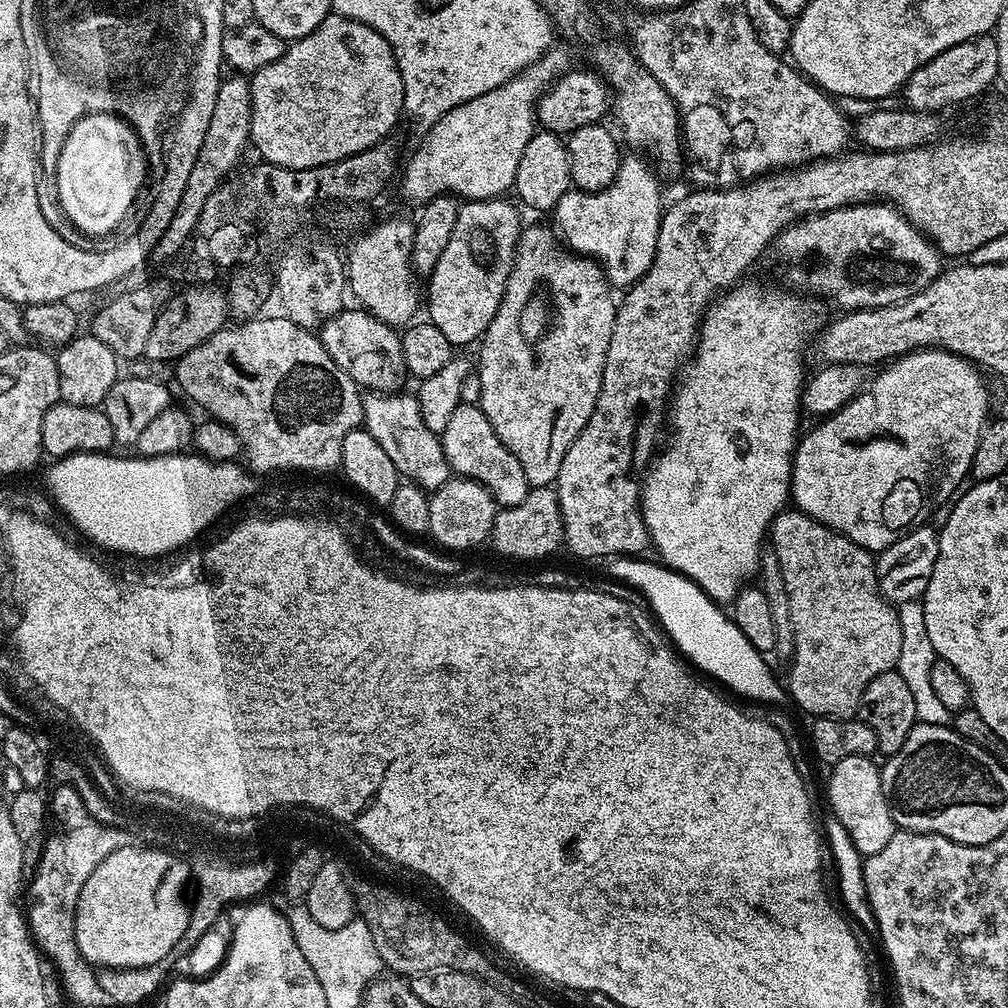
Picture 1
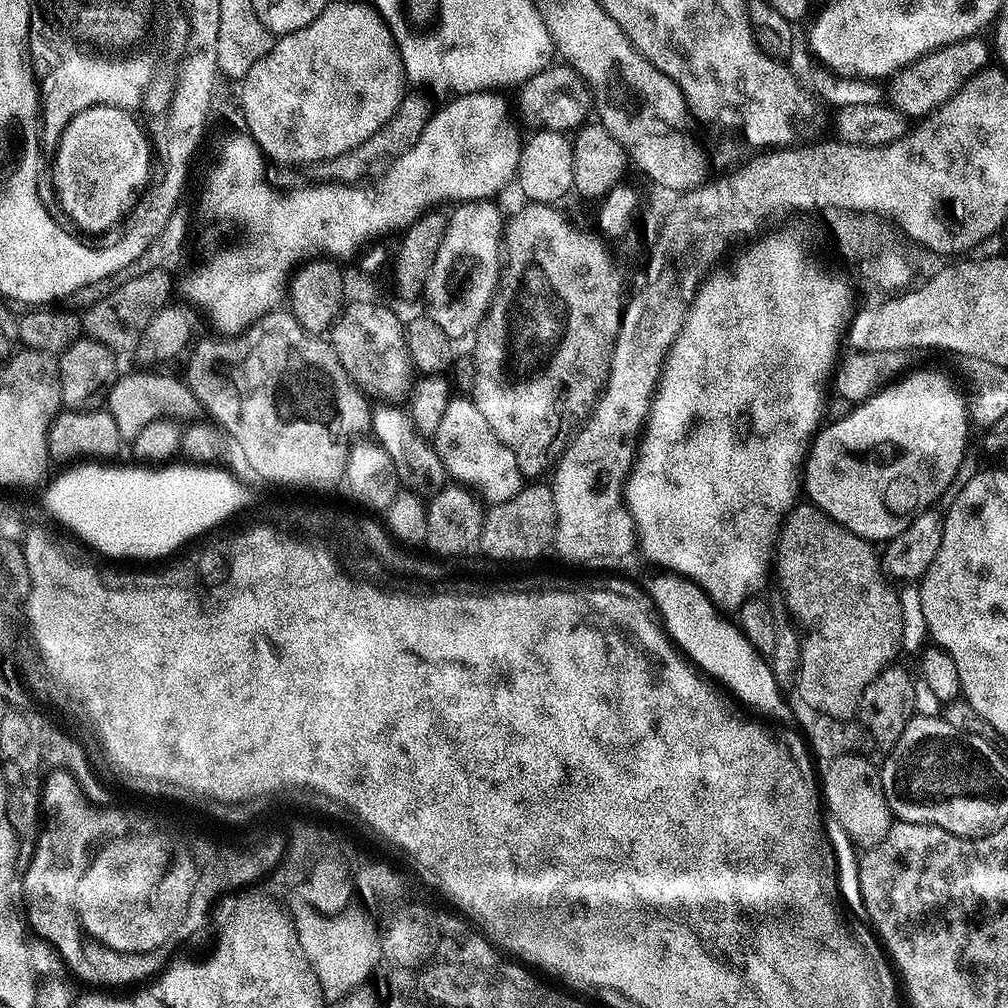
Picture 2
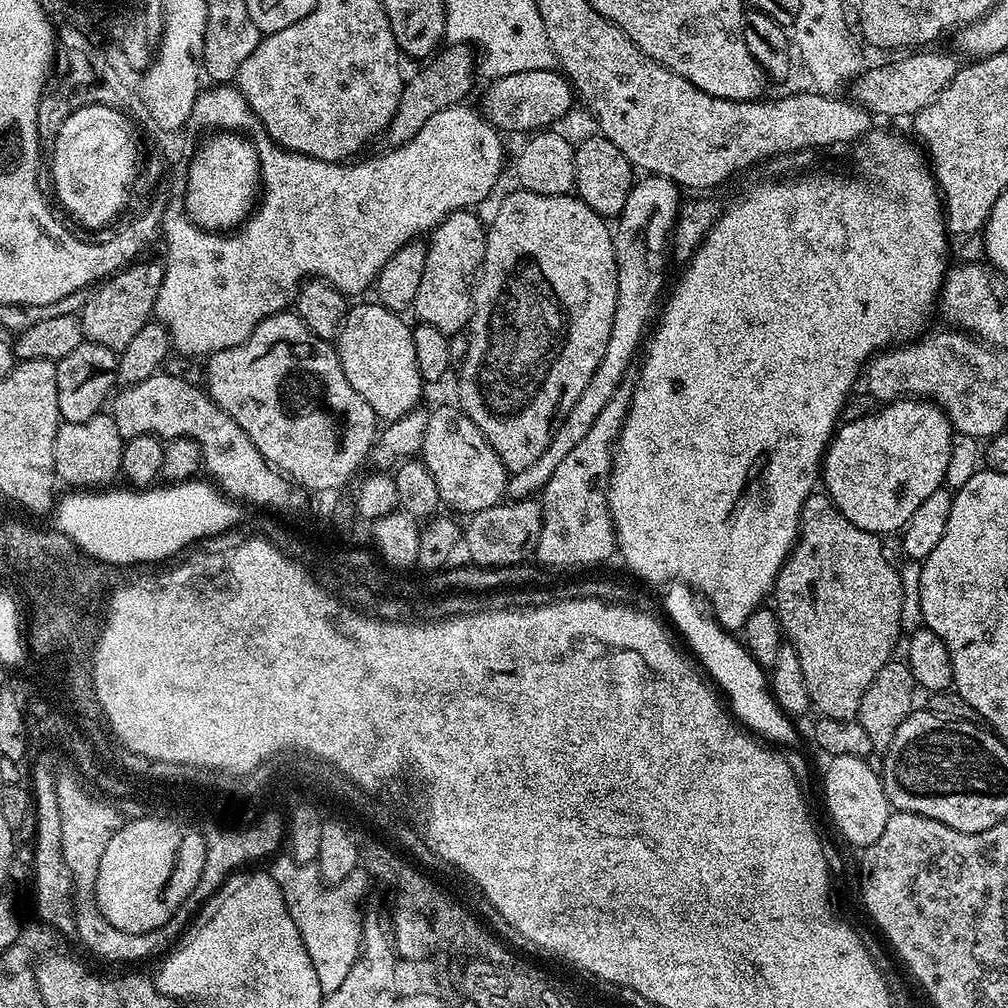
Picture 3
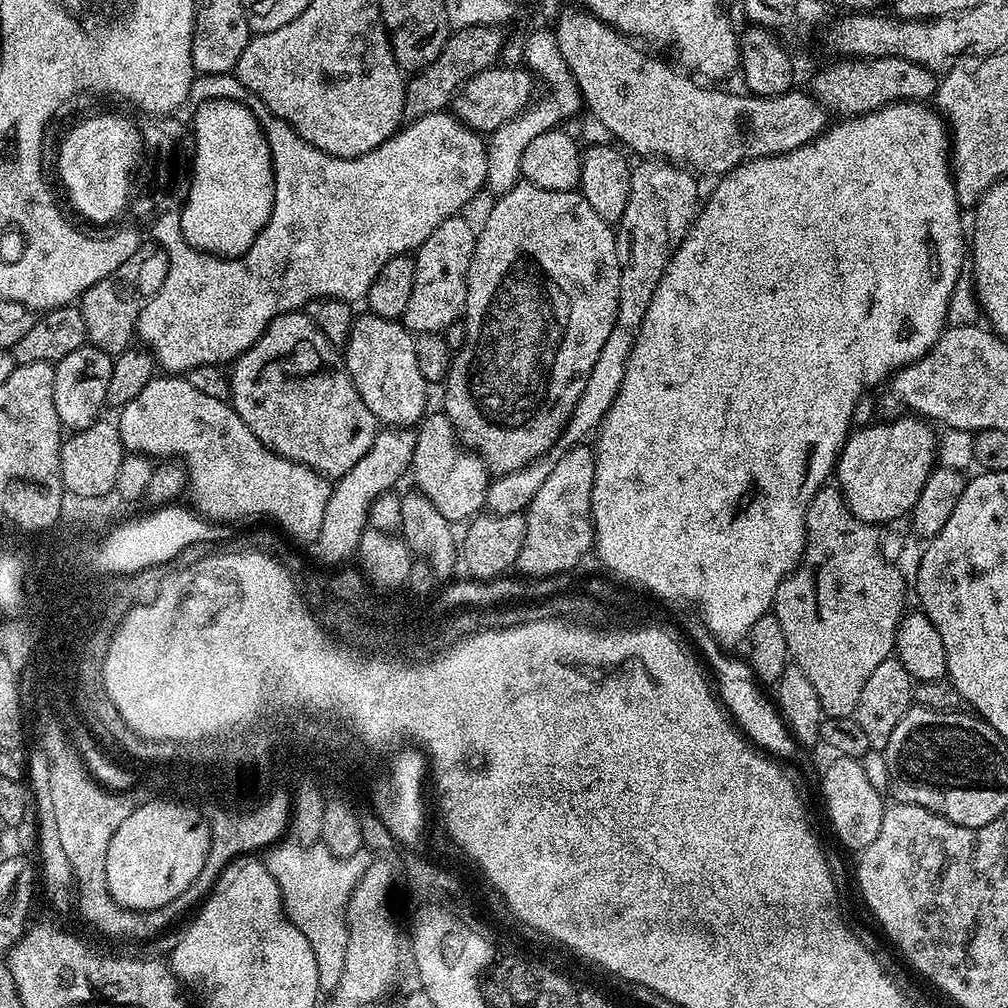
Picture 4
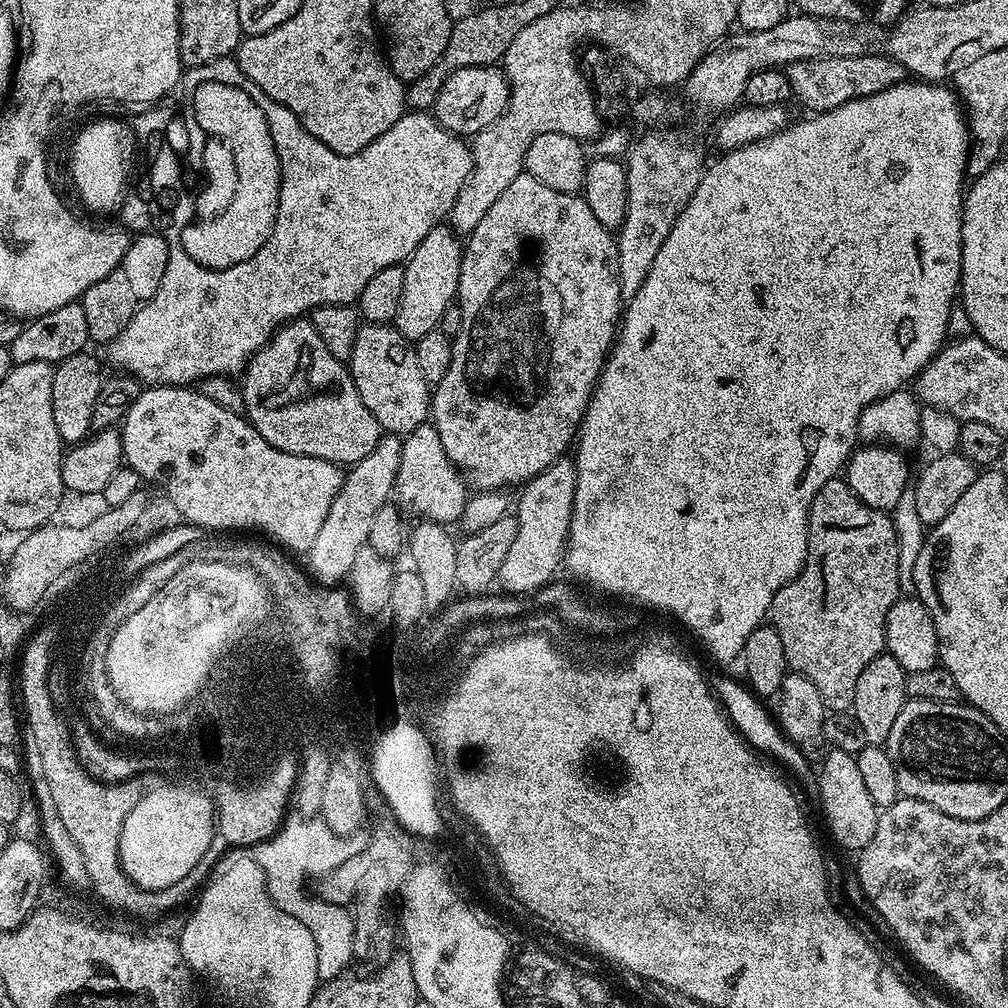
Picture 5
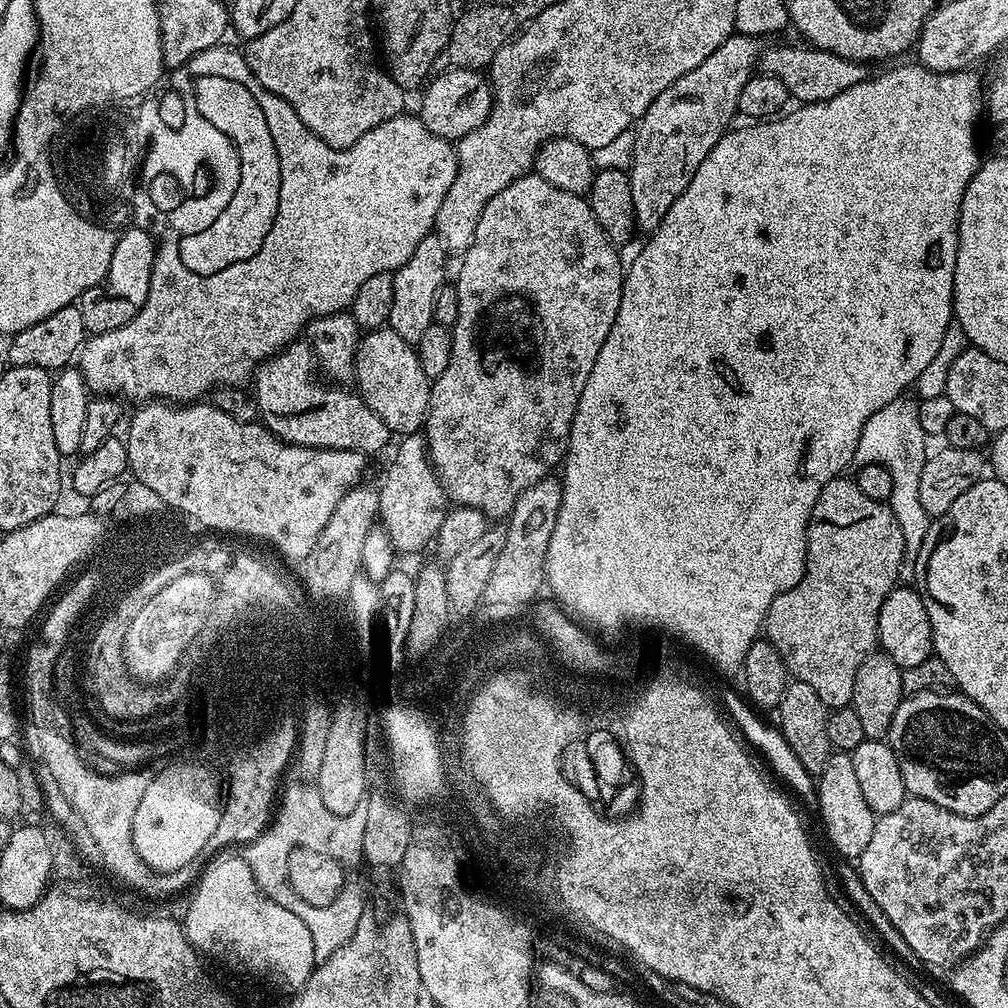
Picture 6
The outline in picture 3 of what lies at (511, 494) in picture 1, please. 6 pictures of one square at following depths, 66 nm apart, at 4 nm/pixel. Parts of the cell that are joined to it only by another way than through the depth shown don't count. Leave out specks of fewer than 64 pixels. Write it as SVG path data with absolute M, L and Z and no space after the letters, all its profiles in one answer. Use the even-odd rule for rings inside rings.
M455 403L440 404L428 412L418 456L426 470L430 470L441 501L447 507L449 504L453 513L471 514L486 510L505 499L510 477L508 468L502 458L498 458L494 446L490 446L482 430L478 430L478 426L474 426L474 422L470 422L470 418Z

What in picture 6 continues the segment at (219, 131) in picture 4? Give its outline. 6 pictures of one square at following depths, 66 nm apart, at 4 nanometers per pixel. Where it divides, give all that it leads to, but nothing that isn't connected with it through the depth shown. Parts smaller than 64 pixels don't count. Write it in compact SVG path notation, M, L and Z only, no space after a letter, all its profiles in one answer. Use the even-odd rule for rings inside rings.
M212 77L200 81L200 88L196 88L196 92L200 92L200 104L208 108L208 116L212 116L212 120L216 120L224 132L232 132L232 136L236 136L234 142L240 144L240 156L244 156L244 184L240 184L240 192L236 192L232 208L228 208L228 204L224 204L224 208L216 208L216 196L228 196L228 192L220 192L220 184L216 184L212 191L212 208L208 208L208 211L216 212L212 232L206 228L200 232L200 236L192 236L192 240L188 240L186 234L180 236L179 246L184 248L184 264L188 264L188 268L196 268L197 272L209 272L211 268L220 269L224 268L224 264L232 264L232 260L244 260L244 256L248 256L248 252L256 252L256 244L264 240L264 232L268 232L268 224L272 224L272 212L276 212L276 152L272 152L274 138L270 138L270 130L264 128L260 108L252 104L252 96L248 96L240 84Z

